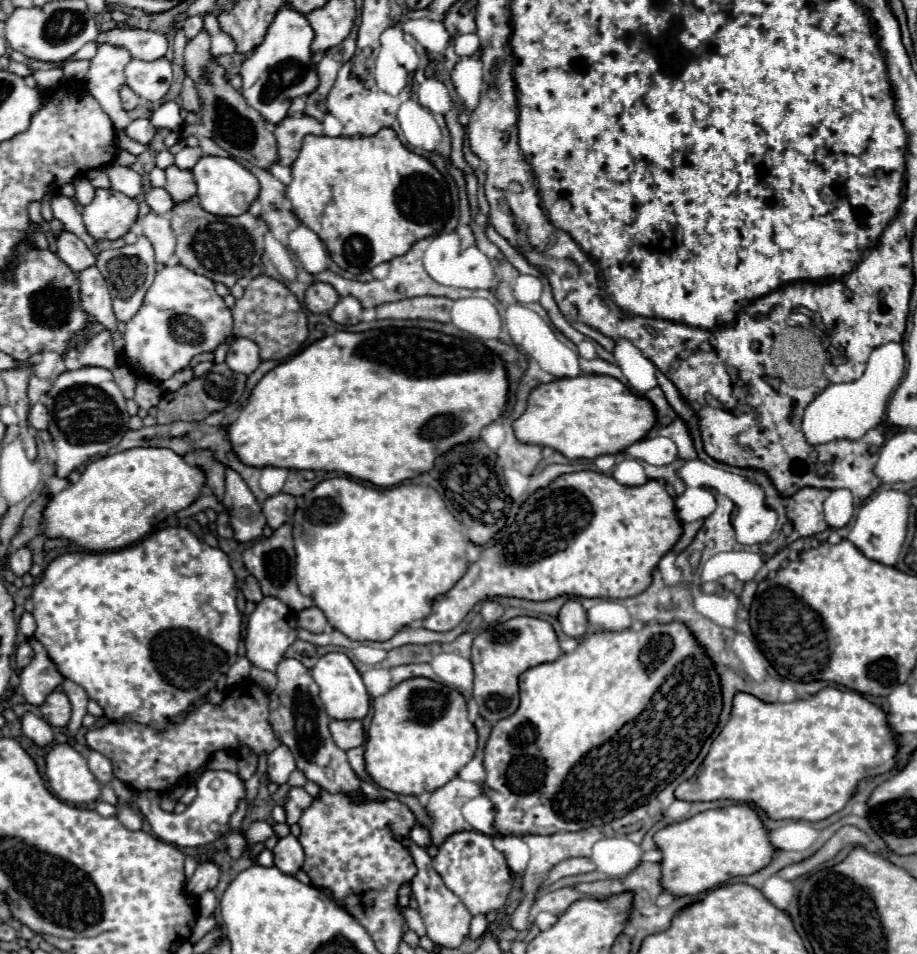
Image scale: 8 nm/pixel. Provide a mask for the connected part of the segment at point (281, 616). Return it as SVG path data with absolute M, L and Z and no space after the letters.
M266 596L256 604L256 610L248 618L248 632L246 632L246 658L252 666L274 672L278 662L284 658L288 646L296 640L298 632L298 618L292 608L288 608L280 598Z

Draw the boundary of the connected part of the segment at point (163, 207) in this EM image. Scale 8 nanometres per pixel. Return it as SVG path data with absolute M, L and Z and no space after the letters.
M152 188L152 190L148 190L146 192L146 204L156 214L164 214L164 212L168 212L168 210L174 208L174 202L172 202L170 194L164 188Z

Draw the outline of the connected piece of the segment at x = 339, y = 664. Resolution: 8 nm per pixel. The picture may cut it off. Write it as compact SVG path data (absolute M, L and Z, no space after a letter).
M342 652L324 654L312 668L314 682L320 686L320 698L330 718L334 720L362 720L370 708L370 696L364 688L360 672L354 668L352 660Z

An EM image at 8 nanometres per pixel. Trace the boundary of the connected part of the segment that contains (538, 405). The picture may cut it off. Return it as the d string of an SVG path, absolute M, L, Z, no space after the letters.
M612 376L558 378L532 390L526 412L514 422L518 440L550 446L570 460L594 460L604 454L620 454L640 442L656 424L656 412L648 398L634 394Z

